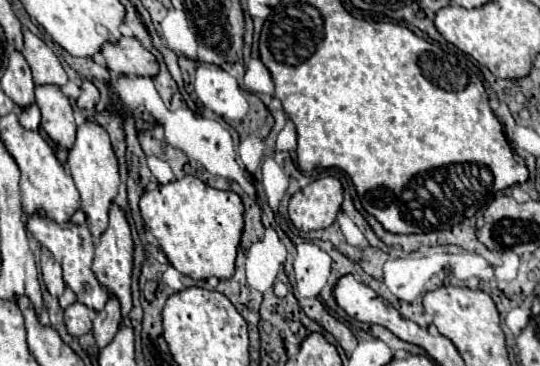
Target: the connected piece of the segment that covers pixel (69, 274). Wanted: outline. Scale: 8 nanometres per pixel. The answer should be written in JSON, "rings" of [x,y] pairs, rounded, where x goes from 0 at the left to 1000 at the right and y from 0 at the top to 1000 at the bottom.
{"rings":[[[72,582],[54,587],[50,598],[50,631],[76,664],[76,675],[91,680],[102,702],[102,713],[113,719],[117,730],[117,762],[124,768],[124,779],[143,801],[143,822],[157,828],[161,839],[172,839],[176,850],[187,850],[191,833],[202,817],[198,790],[183,773],[183,762],[176,757],[176,746],[169,740],[169,713],[172,713],[172,648],[165,637],[161,620],[154,615],[109,615],[91,593],[80,593]]]}

